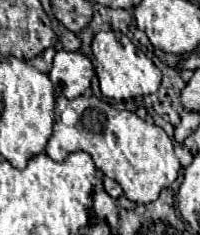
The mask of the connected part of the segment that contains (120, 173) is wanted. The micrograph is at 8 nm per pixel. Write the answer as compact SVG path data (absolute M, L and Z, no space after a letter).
M57 95L53 135L47 141L45 153L53 161L63 161L69 153L75 151L89 153L97 169L103 175L115 179L123 187L125 197L135 203L155 201L161 189L169 187L181 171L173 143L161 127L153 123L149 125L145 119L137 117L131 111L119 111L95 95L81 95L71 101L63 95Z

